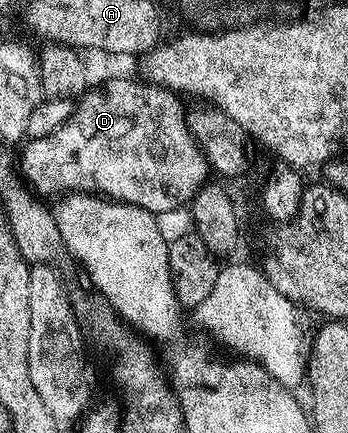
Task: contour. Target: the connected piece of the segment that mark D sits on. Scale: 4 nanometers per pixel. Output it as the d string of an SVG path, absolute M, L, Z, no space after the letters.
M112 79L109 83L102 84L101 87L93 86L80 96L75 104L72 116L61 127L54 129L54 133L50 133L46 137L28 139L23 144L23 147L25 146L24 156L22 154L19 156L18 167L33 192L39 193L41 196L50 195L54 191L60 191L56 193L95 193L101 197L114 199L117 203L129 203L135 207L141 207L152 212L157 217L163 217L167 211L178 210L183 203L184 206L191 204L193 197L197 195L200 188L209 182L210 168L208 158L204 155L204 150L197 137L195 139L192 136L192 131L188 128L187 121L184 120L184 107L179 103L181 100L178 98L177 92L168 91L164 87L157 87L147 81L139 82L135 83L132 79Z

